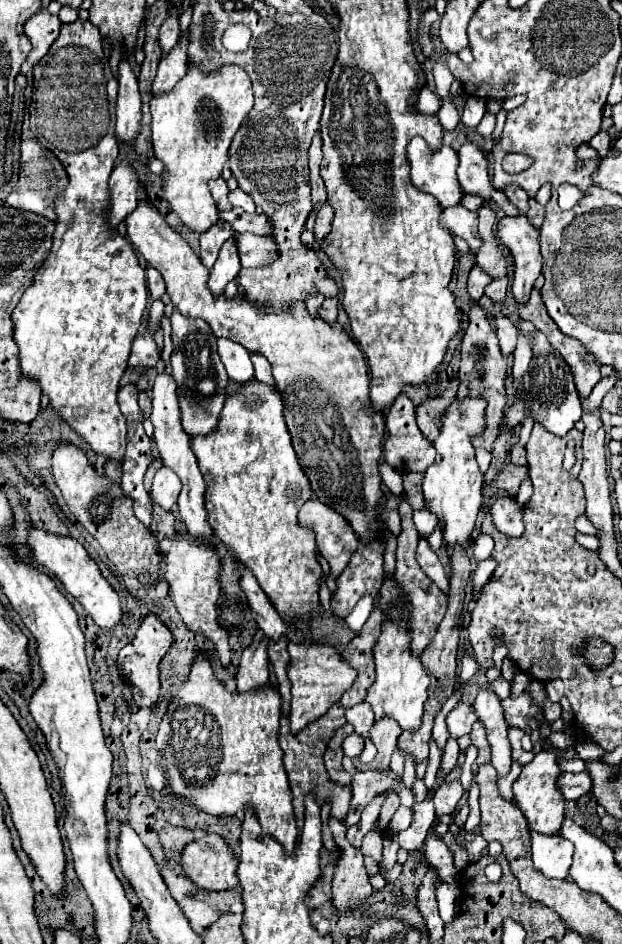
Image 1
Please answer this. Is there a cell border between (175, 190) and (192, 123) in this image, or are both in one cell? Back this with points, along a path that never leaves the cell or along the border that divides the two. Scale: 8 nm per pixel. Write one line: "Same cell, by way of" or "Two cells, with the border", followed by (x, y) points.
Same cell, by way of (187, 157)

